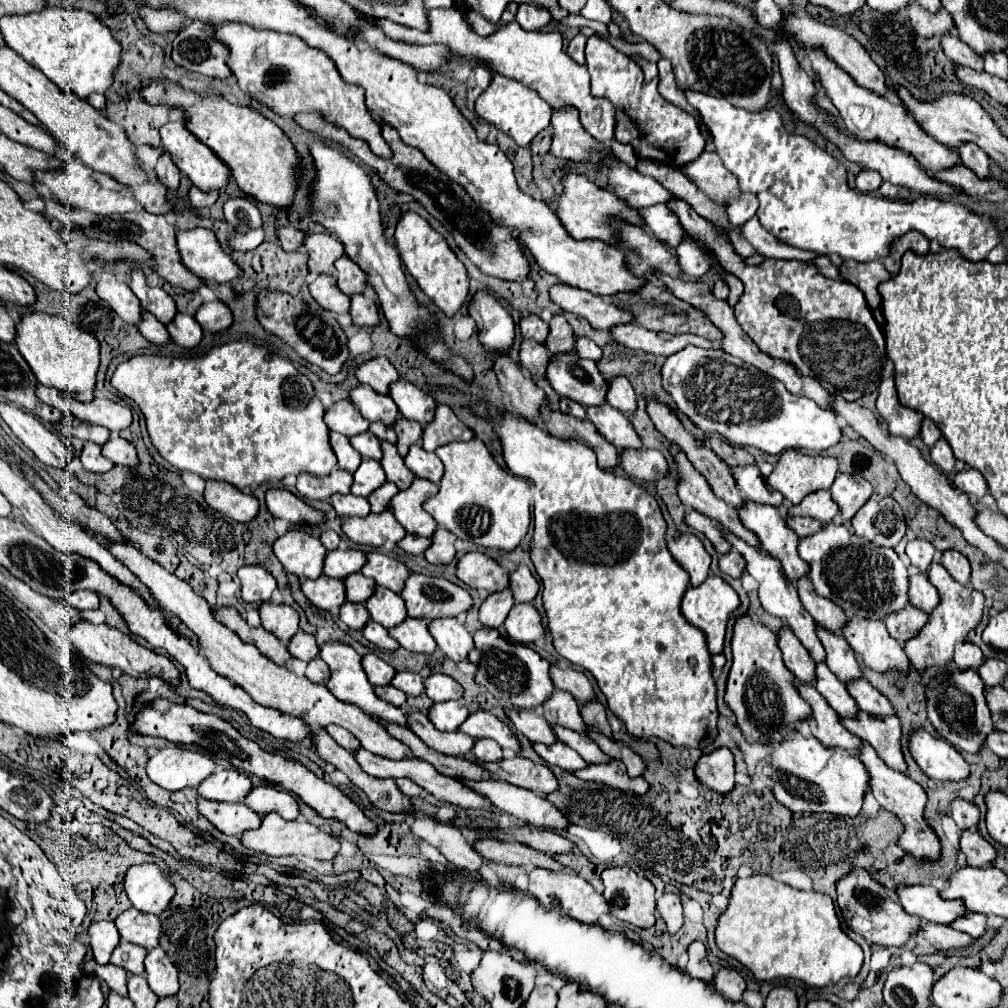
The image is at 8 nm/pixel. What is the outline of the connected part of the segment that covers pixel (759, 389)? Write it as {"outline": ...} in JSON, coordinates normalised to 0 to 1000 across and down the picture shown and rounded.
{"outline":[[[683,343],[661,353],[657,383],[690,425],[698,431],[714,431],[728,442],[746,442],[760,450],[776,450],[784,444],[819,446],[835,435],[833,421],[825,407],[813,407],[810,399],[786,393],[778,381],[720,351],[716,345],[700,347]]]}

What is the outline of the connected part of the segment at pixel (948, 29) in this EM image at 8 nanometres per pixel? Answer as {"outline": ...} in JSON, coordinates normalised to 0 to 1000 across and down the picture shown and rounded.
{"outline":[[[903,4],[901,16],[905,22],[905,28],[911,36],[915,38],[925,38],[925,36],[938,36],[948,30],[948,24],[940,12],[931,12],[931,14],[921,14],[919,8],[913,8],[913,4]]]}

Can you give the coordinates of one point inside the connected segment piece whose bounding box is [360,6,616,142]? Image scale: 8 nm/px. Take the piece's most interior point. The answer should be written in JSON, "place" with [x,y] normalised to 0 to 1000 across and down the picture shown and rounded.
{"place":[533,59]}

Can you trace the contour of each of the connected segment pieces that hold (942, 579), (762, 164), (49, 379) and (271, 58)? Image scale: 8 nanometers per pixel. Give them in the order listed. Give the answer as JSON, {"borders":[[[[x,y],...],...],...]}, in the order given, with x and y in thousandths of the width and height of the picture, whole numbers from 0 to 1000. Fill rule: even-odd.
{"borders":[[[[929,556],[923,560],[921,575],[931,583],[933,599],[923,609],[923,615],[915,623],[915,627],[911,627],[911,631],[907,631],[905,635],[901,635],[897,639],[897,647],[899,647],[905,663],[911,669],[917,669],[921,663],[937,663],[940,657],[944,657],[946,641],[950,637],[956,637],[960,633],[960,629],[972,619],[972,615],[974,615],[974,597],[976,597],[976,591],[972,587],[968,587],[968,591],[966,591],[966,587],[962,583],[950,579],[940,569],[940,565],[937,565],[935,560],[929,558]]],[[[679,89],[679,93],[702,125],[716,163],[732,175],[738,190],[752,194],[754,204],[750,214],[754,222],[782,244],[861,260],[881,254],[881,244],[889,234],[911,228],[921,238],[929,236],[933,244],[950,248],[952,254],[970,260],[992,240],[986,222],[980,216],[964,212],[954,202],[927,194],[913,194],[907,200],[883,198],[843,187],[839,167],[800,135],[780,131],[770,109],[742,111],[698,91]]],[[[40,310],[26,312],[16,327],[16,345],[20,347],[42,383],[63,387],[79,399],[91,399],[95,371],[99,363],[97,337],[60,313],[48,313]]],[[[222,22],[212,26],[212,30],[214,38],[228,46],[226,65],[234,75],[238,89],[248,97],[288,119],[298,111],[317,111],[323,121],[341,127],[349,137],[359,137],[373,155],[389,155],[389,149],[379,137],[379,125],[369,119],[361,103],[361,89],[351,83],[341,83],[331,60],[327,60],[319,50],[302,44],[294,36],[270,30],[252,30],[250,26],[236,22]],[[266,38],[278,38],[278,42],[266,44]]]]}

